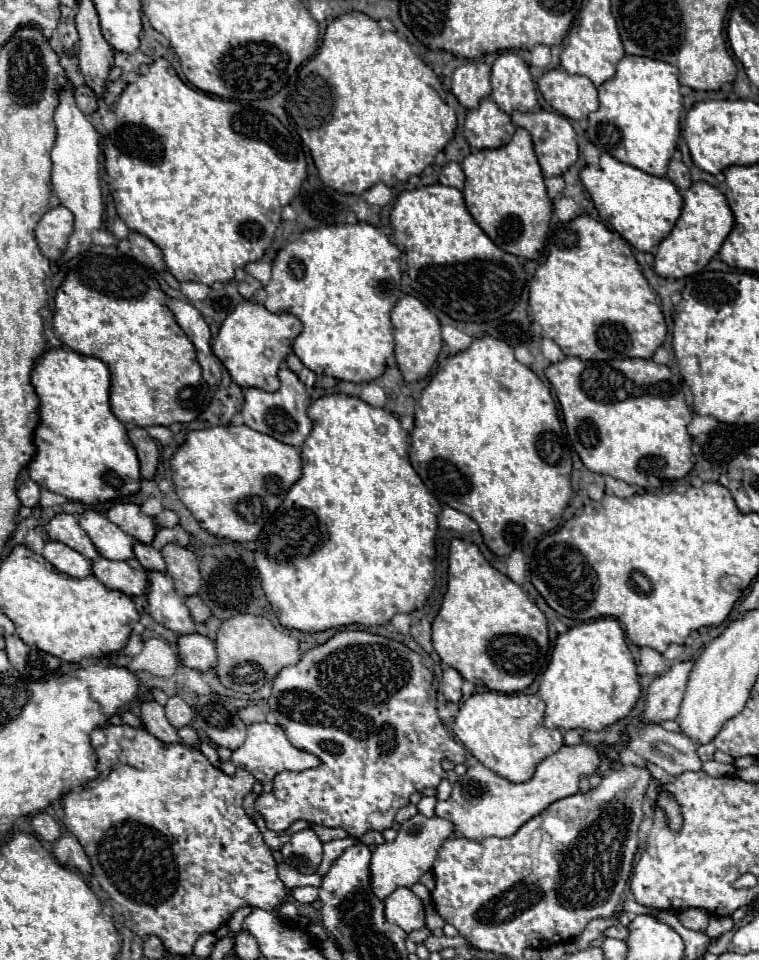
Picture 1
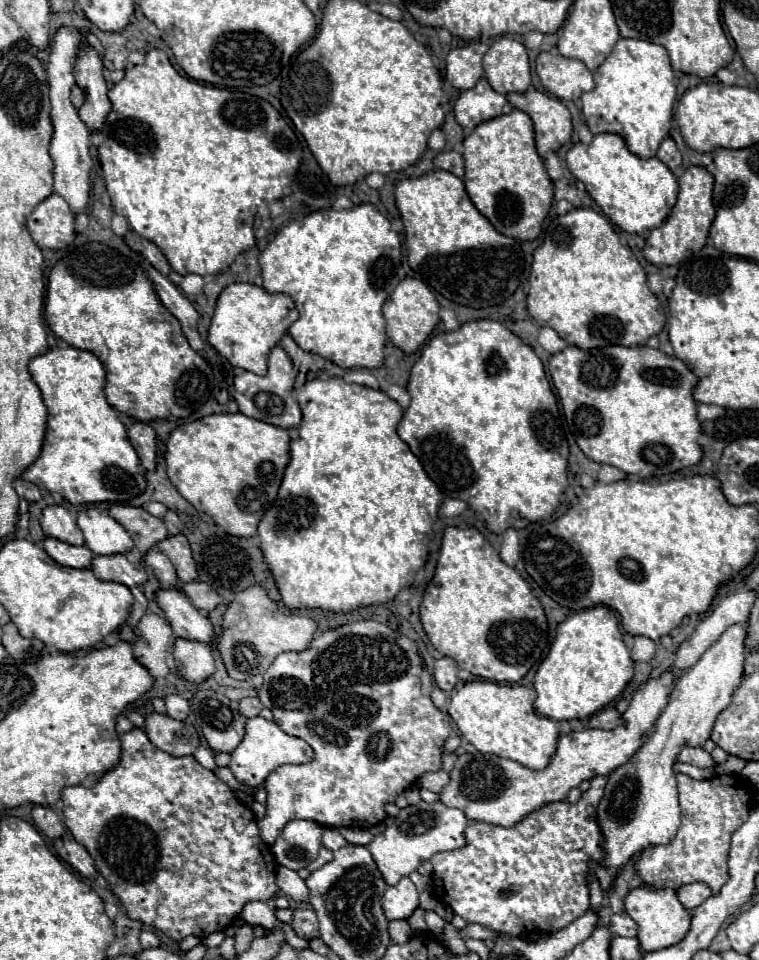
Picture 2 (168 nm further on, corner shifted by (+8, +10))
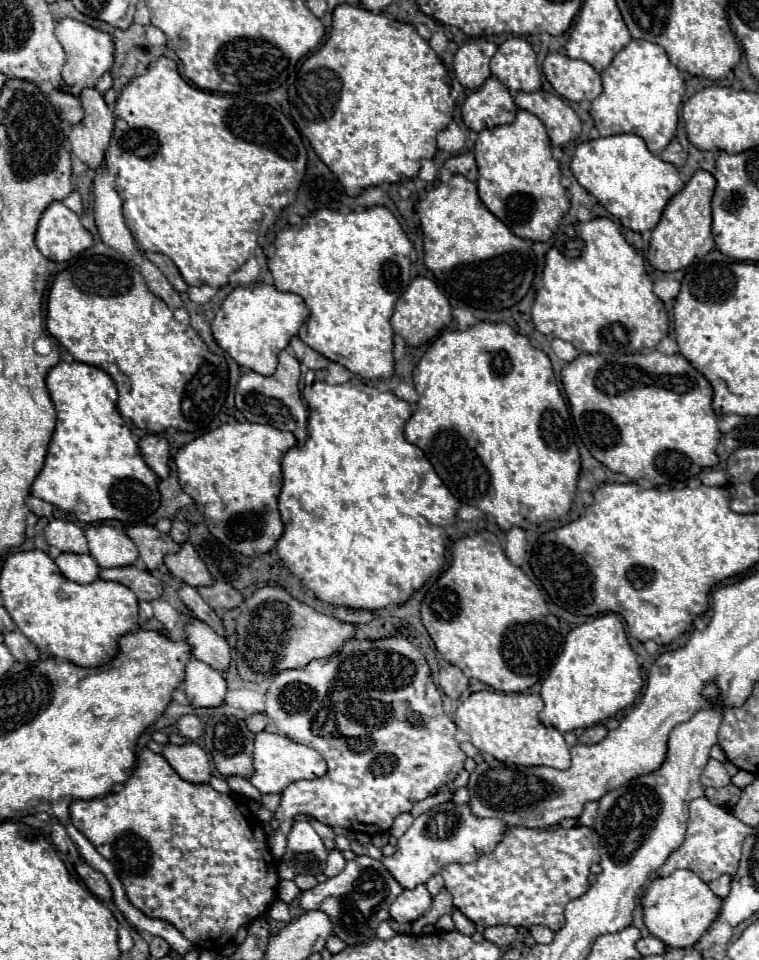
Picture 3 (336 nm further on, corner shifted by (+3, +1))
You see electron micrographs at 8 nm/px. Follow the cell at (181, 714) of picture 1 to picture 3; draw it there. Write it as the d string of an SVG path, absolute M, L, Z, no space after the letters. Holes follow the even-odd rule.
M193 714L181 716L181 718L177 720L177 730L179 730L185 738L189 738L189 740L197 740L197 738L203 734L203 726L201 726L199 718L193 716Z

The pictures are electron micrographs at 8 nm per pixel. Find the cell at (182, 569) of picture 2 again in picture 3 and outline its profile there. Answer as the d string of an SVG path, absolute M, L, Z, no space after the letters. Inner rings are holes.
M185 542L179 552L167 554L165 566L171 570L173 576L177 576L179 580L183 580L185 584L189 584L193 588L213 584L213 578L211 578L207 566L203 564L203 560L199 558L199 554L195 552L195 548L189 542Z

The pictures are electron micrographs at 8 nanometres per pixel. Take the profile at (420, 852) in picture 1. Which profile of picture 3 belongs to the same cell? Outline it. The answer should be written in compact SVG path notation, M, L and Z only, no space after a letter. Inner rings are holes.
M447 802L435 808L415 818L409 830L399 838L395 846L397 850L393 856L381 858L381 864L391 872L391 876L403 888L415 888L419 884L425 884L445 864L451 864L451 862L469 864L477 860L479 856L493 852L497 842L501 840L501 834L505 834L507 830L503 822L497 822L497 818L473 818L467 804L459 806L459 804ZM435 808L439 808L439 812Z

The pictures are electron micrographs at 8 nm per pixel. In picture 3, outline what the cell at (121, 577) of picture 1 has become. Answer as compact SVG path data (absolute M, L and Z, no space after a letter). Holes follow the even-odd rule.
M121 566L121 568L103 568L99 574L101 580L111 580L119 582L127 588L131 588L137 596L137 600L157 600L163 594L161 582L149 572L149 570L139 570L137 566Z

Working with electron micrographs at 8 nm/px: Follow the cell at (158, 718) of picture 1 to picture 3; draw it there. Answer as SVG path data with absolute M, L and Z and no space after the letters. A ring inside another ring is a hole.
M185 742L181 746L163 744L163 758L173 766L173 770L187 782L209 782L211 766L205 750L195 742Z

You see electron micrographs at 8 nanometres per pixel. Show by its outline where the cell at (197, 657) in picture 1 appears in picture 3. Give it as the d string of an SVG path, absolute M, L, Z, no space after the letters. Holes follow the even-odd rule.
M191 658L185 666L185 678L183 678L183 690L193 706L219 706L225 698L227 684L215 668L211 668L205 662L199 662Z

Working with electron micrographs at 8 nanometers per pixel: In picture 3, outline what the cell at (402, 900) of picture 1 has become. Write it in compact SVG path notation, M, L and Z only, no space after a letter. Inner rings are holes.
M417 886L413 890L403 890L397 896L397 900L391 904L389 914L399 924L415 922L419 916L423 916L429 910L431 902L433 900L431 900L427 888L425 886Z

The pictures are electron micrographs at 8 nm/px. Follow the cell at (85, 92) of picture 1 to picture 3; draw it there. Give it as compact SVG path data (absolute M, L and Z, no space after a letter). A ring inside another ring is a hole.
M53 90L47 98L53 102L53 106L57 106L61 110L63 120L67 120L69 124L77 124L77 122L83 120L81 100L77 96L71 96L71 94L63 94L59 90Z

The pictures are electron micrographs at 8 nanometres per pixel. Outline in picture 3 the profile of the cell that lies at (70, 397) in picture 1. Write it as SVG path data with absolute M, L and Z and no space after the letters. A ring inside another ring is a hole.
M59 362L47 374L47 390L57 410L57 426L47 450L45 466L35 478L31 494L37 494L37 498L75 514L81 522L121 520L127 524L139 524L143 518L155 512L159 506L157 476L143 462L127 422L117 412L117 390L109 374L83 362Z

